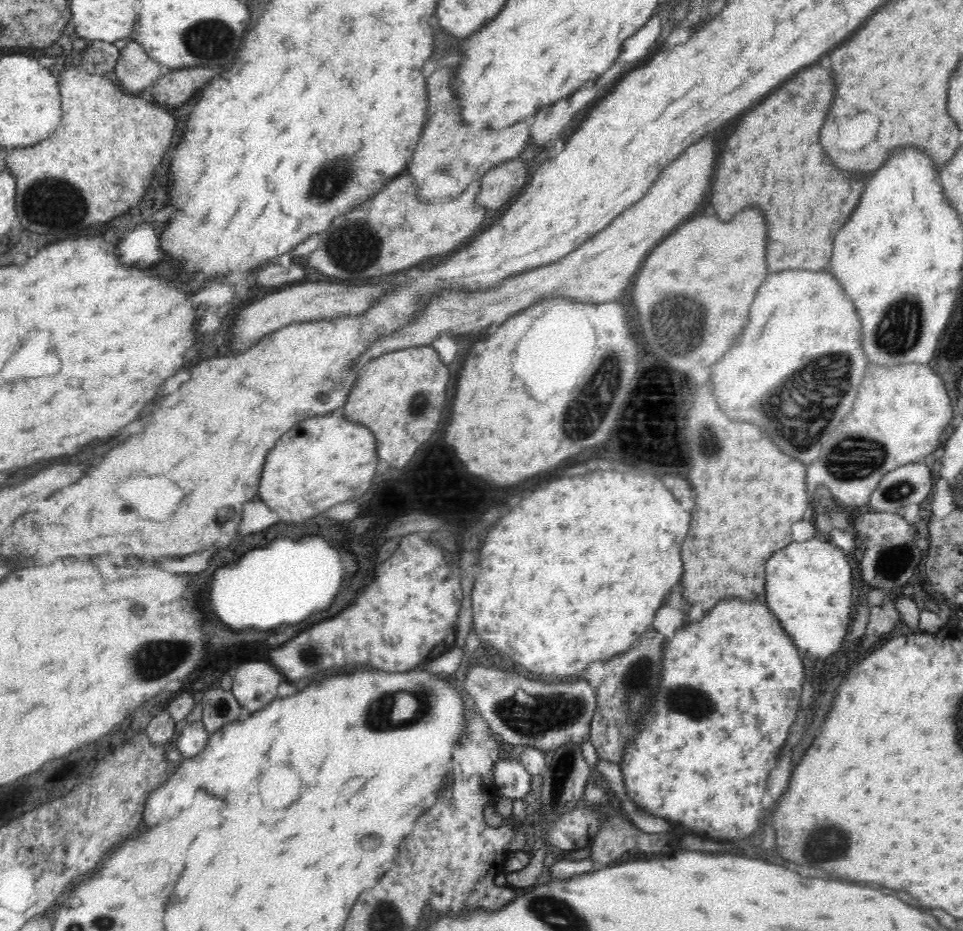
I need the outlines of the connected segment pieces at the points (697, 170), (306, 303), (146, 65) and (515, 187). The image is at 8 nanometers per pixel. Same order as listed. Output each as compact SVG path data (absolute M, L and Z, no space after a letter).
M708 133L664 166L658 178L636 204L620 213L606 226L606 230L584 242L574 252L566 254L558 262L508 276L496 289L478 293L445 289L438 295L425 299L422 310L414 321L404 324L400 330L380 340L374 340L365 354L350 365L356 368L367 360L379 358L393 350L430 345L441 334L462 334L466 338L470 333L487 330L491 324L506 322L512 314L524 310L526 306L552 298L590 304L616 300L626 288L631 287L647 254L704 202L704 196L708 194L708 188L711 188L710 180L714 175L717 156L716 136Z
M389 280L372 282L370 286L344 286L344 284L310 282L310 284L300 284L300 286L292 286L288 290L282 290L282 292L268 294L238 314L236 326L232 326L232 336L234 336L232 352L245 351L269 332L280 330L283 326L295 322L336 320L340 316L360 316L359 314L378 302L378 298L382 298L384 294L390 294L392 290L394 290L393 283L390 283Z
M128 40L126 46L120 50L113 70L122 90L135 95L168 73L170 68L150 58L142 45Z
M520 157L513 158L512 160L501 162L494 168L491 168L487 173L484 173L480 178L480 194L476 205L484 207L486 214L491 214L488 210L498 210L502 208L508 200L512 200L516 194L521 193L528 180L528 166Z

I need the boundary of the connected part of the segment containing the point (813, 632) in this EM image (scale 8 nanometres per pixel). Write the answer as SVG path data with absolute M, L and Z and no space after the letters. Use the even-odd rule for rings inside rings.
M816 537L804 542L792 541L790 546L772 554L766 562L766 604L802 654L810 652L818 658L828 658L838 651L846 639L852 610L852 568L848 562L851 557L833 542Z

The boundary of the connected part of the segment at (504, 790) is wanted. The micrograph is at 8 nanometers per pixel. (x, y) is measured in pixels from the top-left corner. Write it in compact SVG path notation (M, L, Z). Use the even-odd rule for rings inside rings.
M501 758L494 765L494 785L500 796L513 801L522 799L530 792L532 783L536 781L518 760Z

